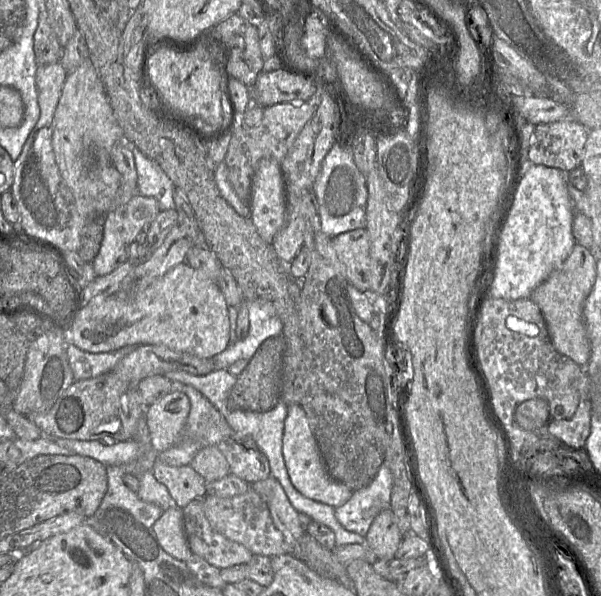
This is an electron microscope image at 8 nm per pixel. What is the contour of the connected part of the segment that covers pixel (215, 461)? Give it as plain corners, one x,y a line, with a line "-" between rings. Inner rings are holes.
217,445
204,446
190,465
207,483
220,480
230,473
228,461

